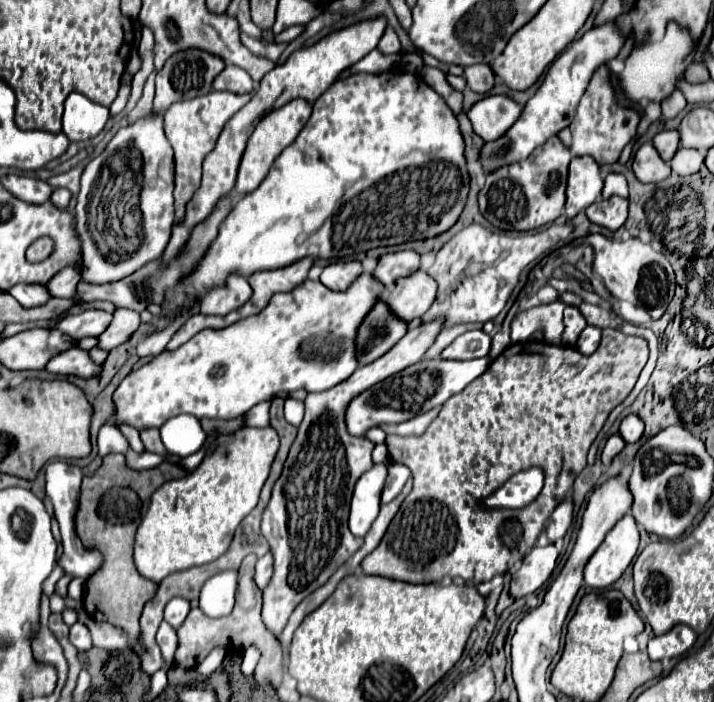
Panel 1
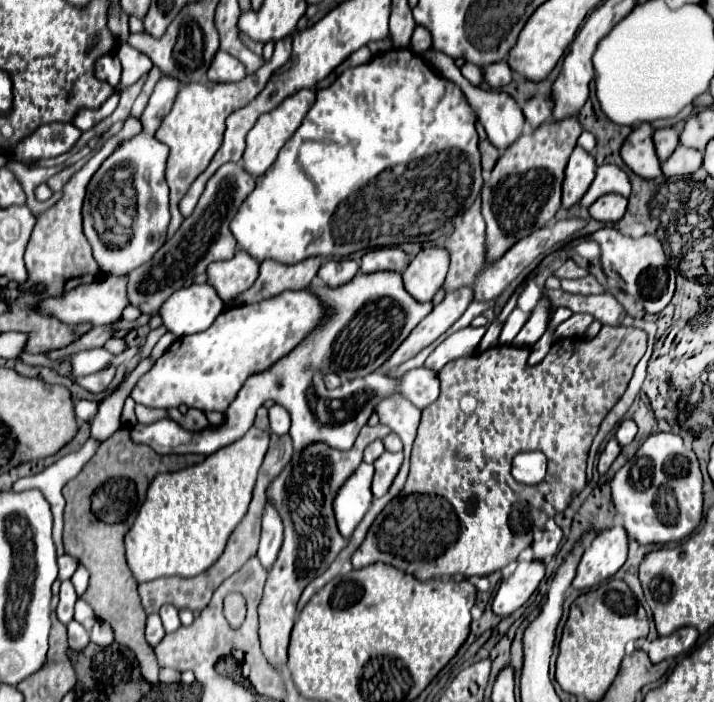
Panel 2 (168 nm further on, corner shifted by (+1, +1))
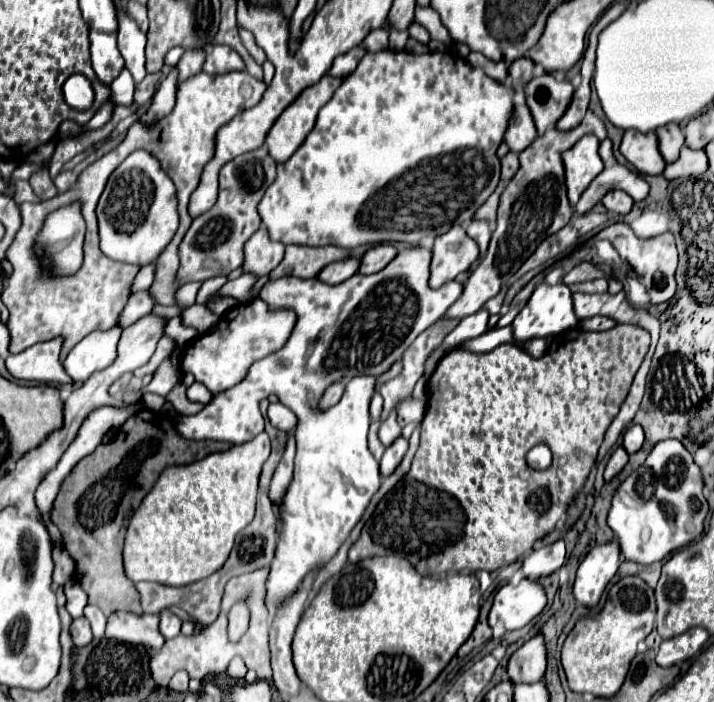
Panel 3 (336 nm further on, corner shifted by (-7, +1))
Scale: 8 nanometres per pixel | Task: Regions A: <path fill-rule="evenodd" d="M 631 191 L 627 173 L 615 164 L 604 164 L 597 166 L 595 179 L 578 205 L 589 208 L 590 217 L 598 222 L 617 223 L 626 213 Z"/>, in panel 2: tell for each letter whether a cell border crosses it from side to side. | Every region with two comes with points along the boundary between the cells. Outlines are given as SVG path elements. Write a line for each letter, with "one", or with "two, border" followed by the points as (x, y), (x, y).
A: two, border (626, 198), (618, 193), (608, 192), (599, 196), (587, 207)

